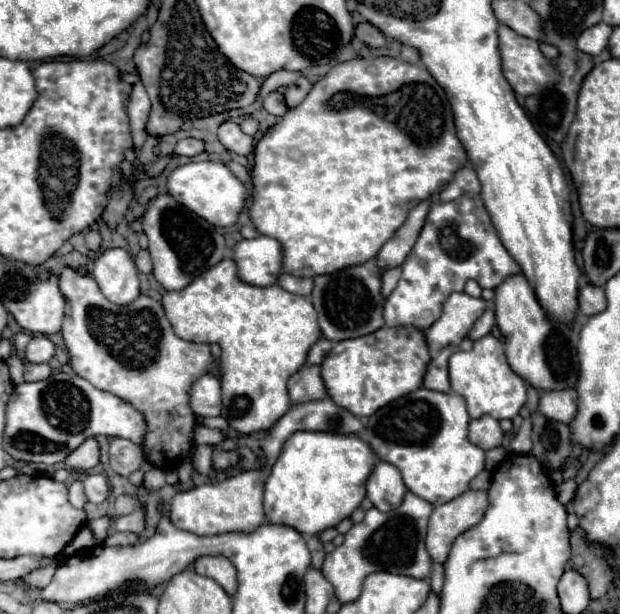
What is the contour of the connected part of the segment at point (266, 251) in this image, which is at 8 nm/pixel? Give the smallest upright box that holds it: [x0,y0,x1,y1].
[233,235,283,287]

